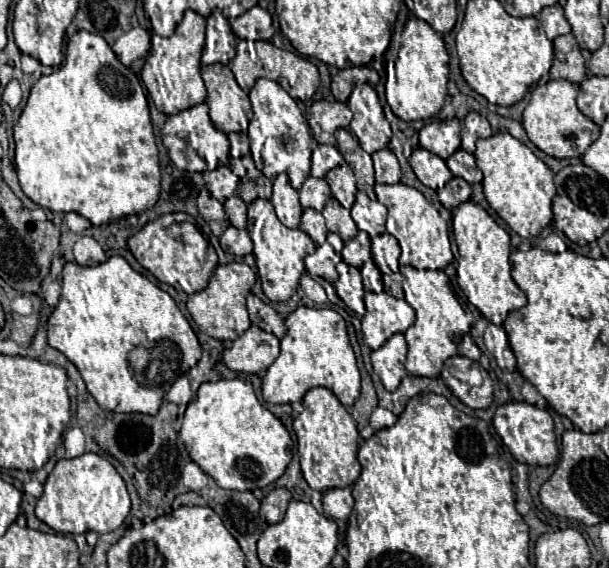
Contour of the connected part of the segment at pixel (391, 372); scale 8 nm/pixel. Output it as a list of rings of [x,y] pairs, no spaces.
[[[394,334],[382,348],[372,352],[374,372],[380,376],[386,390],[394,392],[406,376],[406,340],[404,334]]]

